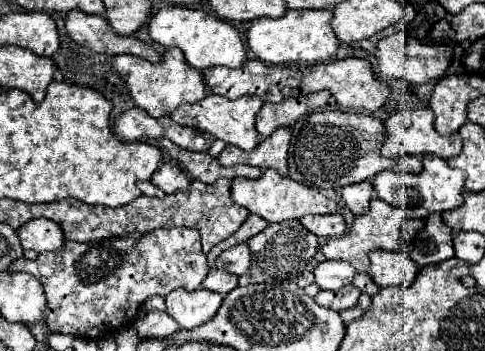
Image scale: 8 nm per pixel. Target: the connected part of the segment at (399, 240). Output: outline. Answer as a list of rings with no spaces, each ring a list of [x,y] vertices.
[[[373,199],[371,201],[371,209],[369,213],[355,217],[351,231],[347,231],[343,237],[337,239],[329,239],[327,243],[323,243],[319,247],[319,251],[327,257],[327,259],[341,259],[341,261],[349,261],[359,273],[367,273],[367,261],[369,261],[369,253],[375,249],[383,249],[383,251],[401,251],[401,253],[409,253],[413,249],[412,241],[417,233],[423,229],[425,220],[414,219],[408,223],[408,228],[403,230],[405,225],[404,213],[402,209],[391,207],[389,203],[383,203],[381,199]]]

